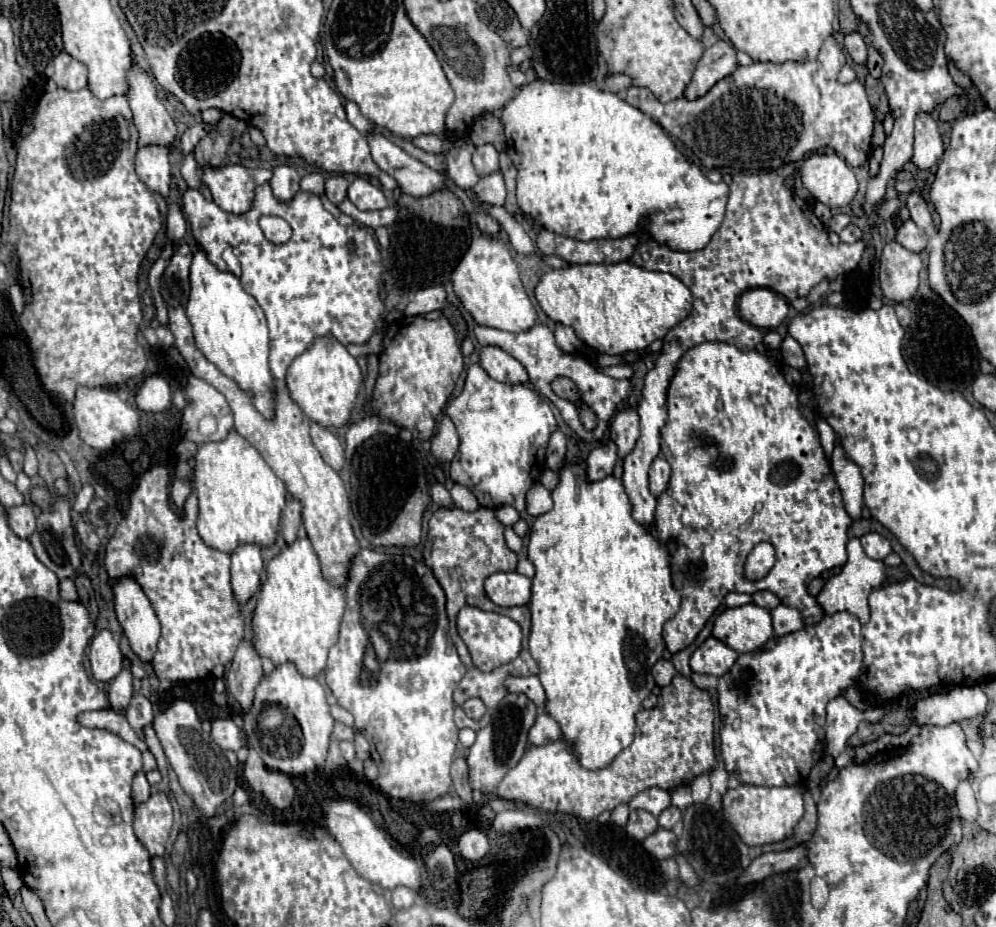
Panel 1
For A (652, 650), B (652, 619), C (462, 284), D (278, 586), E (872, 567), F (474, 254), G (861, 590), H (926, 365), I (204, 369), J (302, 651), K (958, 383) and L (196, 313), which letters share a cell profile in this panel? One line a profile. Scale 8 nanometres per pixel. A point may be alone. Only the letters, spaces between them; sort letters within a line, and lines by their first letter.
A B
C F
D J
E G
H K
I
L

